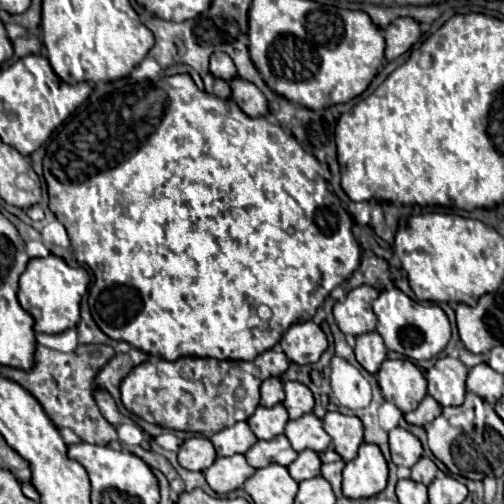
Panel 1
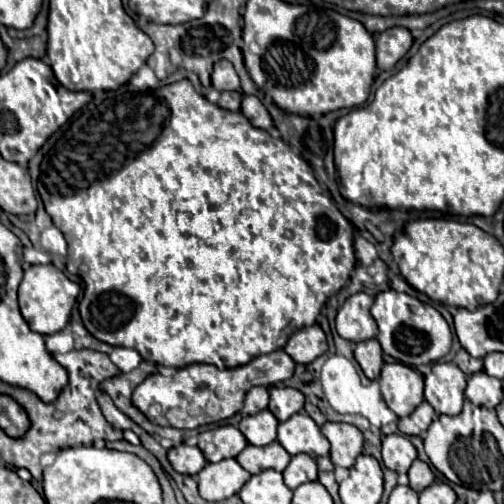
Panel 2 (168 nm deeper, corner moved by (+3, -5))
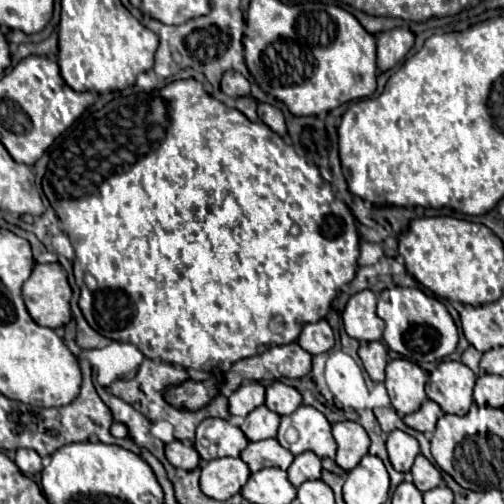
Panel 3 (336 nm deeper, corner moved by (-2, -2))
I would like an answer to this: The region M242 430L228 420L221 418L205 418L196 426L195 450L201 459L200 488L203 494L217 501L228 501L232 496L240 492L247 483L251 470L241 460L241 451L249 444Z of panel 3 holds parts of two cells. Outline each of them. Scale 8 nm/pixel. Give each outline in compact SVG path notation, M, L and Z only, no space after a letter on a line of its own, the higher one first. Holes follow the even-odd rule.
M205 418L196 426L195 450L201 462L225 457L240 457L241 451L249 444L242 430L228 420Z
M225 457L201 462L200 488L217 501L228 501L247 483L251 470L240 457Z

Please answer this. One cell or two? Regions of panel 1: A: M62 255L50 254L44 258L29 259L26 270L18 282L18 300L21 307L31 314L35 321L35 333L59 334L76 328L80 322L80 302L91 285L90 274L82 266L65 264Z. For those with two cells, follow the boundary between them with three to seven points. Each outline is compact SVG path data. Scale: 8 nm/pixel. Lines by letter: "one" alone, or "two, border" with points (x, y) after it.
A: one

